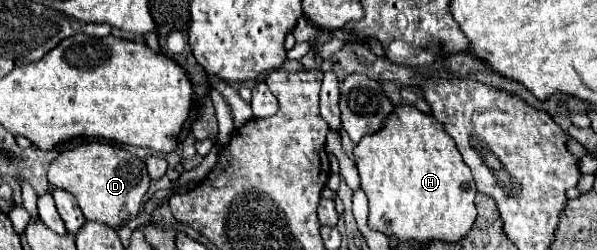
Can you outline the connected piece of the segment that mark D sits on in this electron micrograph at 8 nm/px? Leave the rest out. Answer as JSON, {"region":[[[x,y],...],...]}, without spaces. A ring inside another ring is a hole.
{"region":[[[90,141],[62,153],[48,167],[48,183],[52,189],[72,193],[86,221],[98,221],[112,229],[120,229],[140,213],[144,195],[150,187],[150,177],[146,173],[144,161],[134,153],[112,143]]]}

